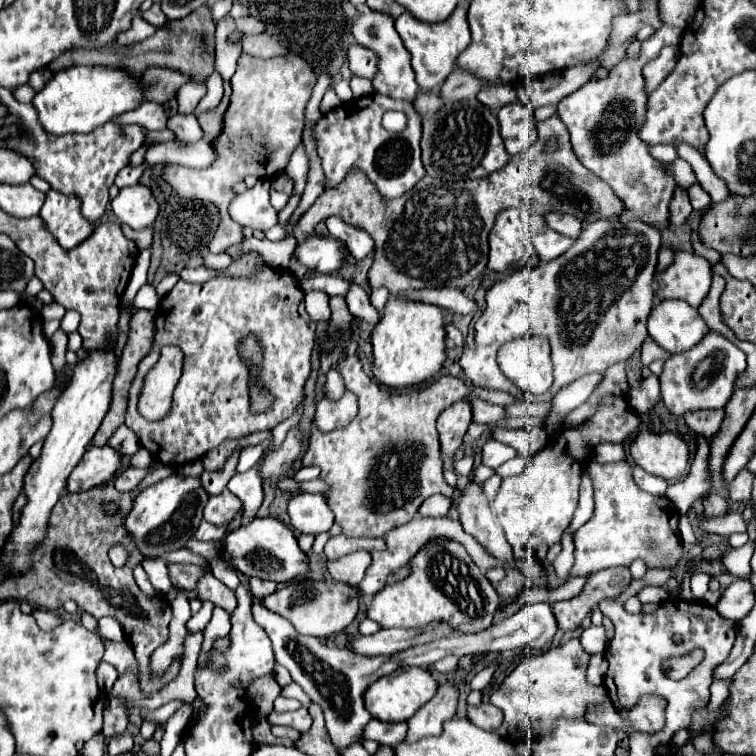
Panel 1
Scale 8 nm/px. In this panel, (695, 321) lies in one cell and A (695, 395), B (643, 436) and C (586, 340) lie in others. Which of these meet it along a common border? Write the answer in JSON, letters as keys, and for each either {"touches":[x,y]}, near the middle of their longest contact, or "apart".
{"A":{"touches":[692,347]},"B":"apart","C":{"touches":[647,317]}}

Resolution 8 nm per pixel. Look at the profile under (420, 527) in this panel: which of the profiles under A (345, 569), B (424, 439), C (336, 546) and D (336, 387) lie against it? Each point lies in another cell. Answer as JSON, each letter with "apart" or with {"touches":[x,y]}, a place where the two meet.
{"A":{"touches":[367,568]},"B":{"touches":[399,526]},"C":{"touches":[380,550]},"D":"apart"}

